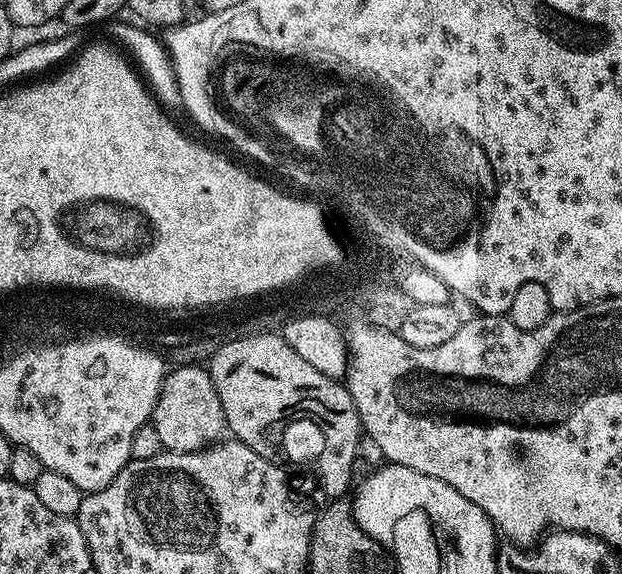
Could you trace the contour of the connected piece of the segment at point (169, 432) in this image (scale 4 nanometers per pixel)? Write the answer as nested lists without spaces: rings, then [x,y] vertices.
[[[199,364],[178,365],[173,369],[168,373],[165,384],[161,388],[161,394],[157,398],[151,419],[164,449],[166,451],[195,451],[216,443],[222,437],[220,436],[221,430],[223,434],[226,424],[223,404],[219,404],[219,396],[215,392],[215,384],[211,380],[208,369]]]

